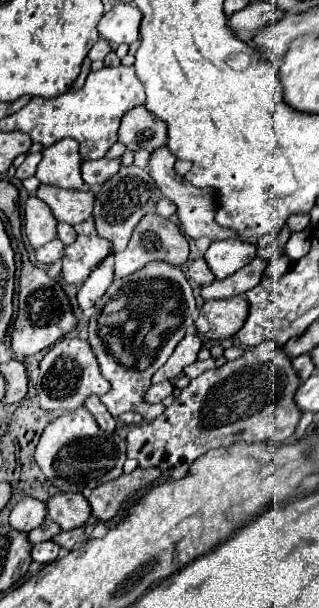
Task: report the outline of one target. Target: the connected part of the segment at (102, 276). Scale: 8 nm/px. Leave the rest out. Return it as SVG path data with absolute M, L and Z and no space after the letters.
M108 255L108 257L88 275L88 279L80 285L78 295L76 295L80 309L92 307L92 305L104 295L104 291L110 287L112 279L114 279L114 255Z

